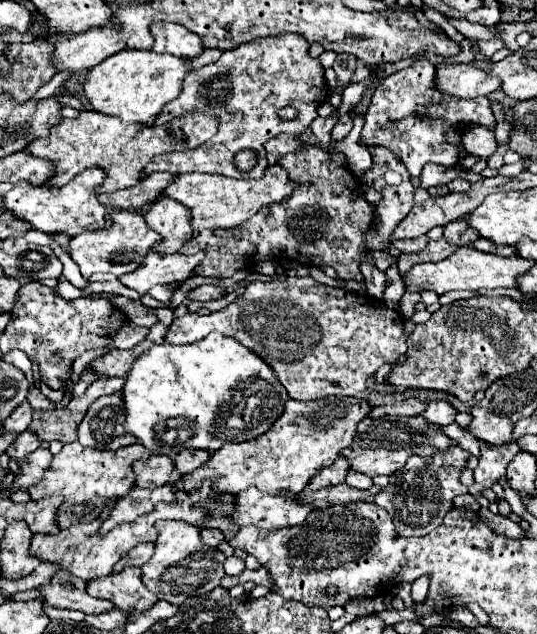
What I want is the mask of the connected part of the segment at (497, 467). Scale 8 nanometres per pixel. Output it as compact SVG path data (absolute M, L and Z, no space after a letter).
M516 443L492 447L492 449L488 447L480 447L480 449L482 449L482 457L480 457L478 467L474 469L474 483L468 487L468 493L474 497L482 495L484 489L492 487L498 481L498 477L506 473L508 463L520 451Z

